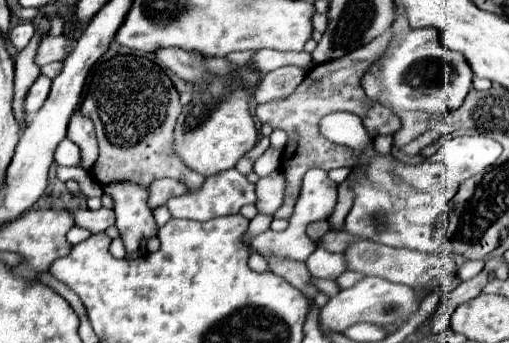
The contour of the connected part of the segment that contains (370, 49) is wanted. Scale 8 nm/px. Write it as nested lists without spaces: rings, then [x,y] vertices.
[[[391,31],[383,33],[381,37],[377,37],[369,45],[365,45],[363,49],[355,49],[355,51],[347,53],[347,57],[327,61],[327,63],[319,63],[311,71],[307,71],[305,79],[293,91],[291,97],[287,97],[283,101],[271,101],[271,103],[265,103],[265,105],[257,105],[257,111],[255,111],[257,119],[261,123],[269,123],[273,129],[285,131],[287,137],[289,137],[287,147],[283,149],[283,155],[281,155],[281,173],[285,175],[285,201],[273,217],[291,219],[293,205],[295,205],[295,195],[299,195],[303,175],[309,169],[319,167],[323,171],[331,171],[331,169],[337,169],[337,167],[351,167],[351,165],[359,163],[359,153],[355,153],[353,149],[349,149],[345,145],[337,145],[337,143],[333,143],[333,141],[329,141],[321,135],[319,121],[325,115],[335,113],[335,111],[349,111],[349,113],[359,115],[367,133],[369,133],[369,137],[371,137],[371,141],[377,135],[395,135],[401,129],[401,117],[395,111],[391,111],[389,107],[383,107],[377,101],[371,101],[363,93],[361,83],[359,83],[361,75],[385,51],[389,41],[391,41]]]

